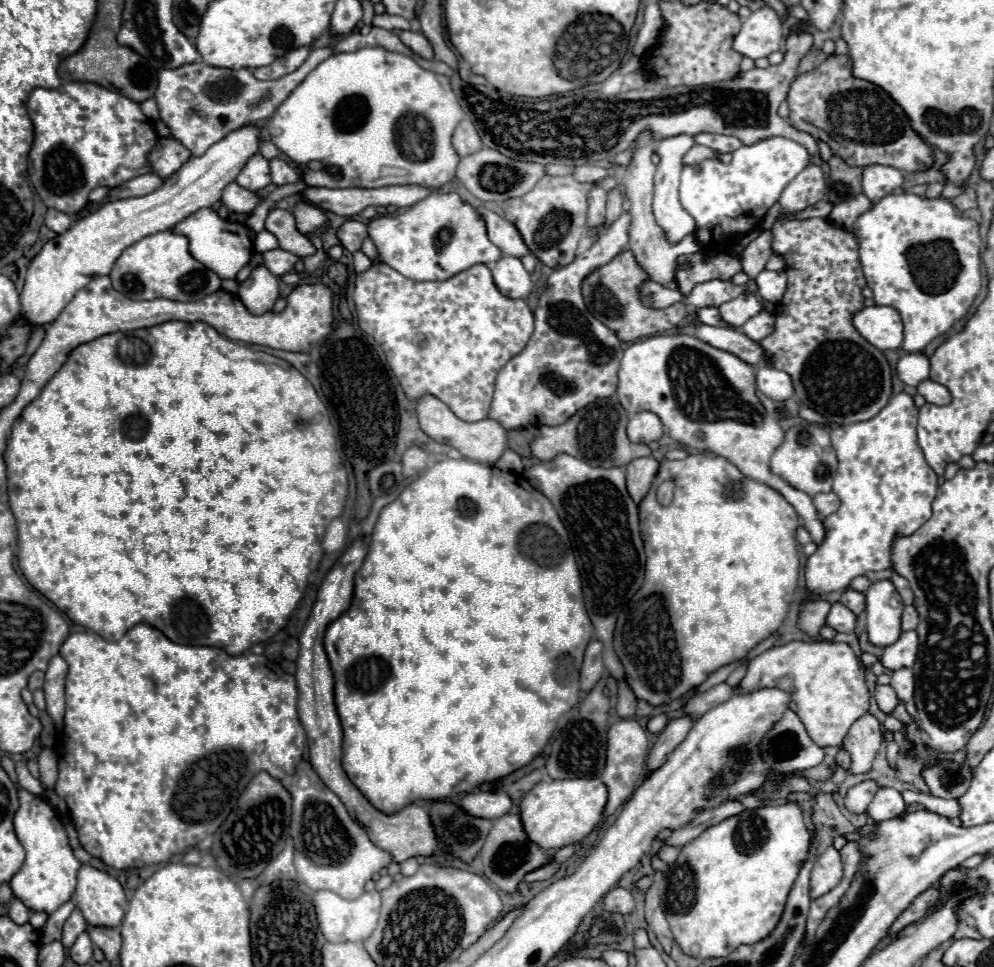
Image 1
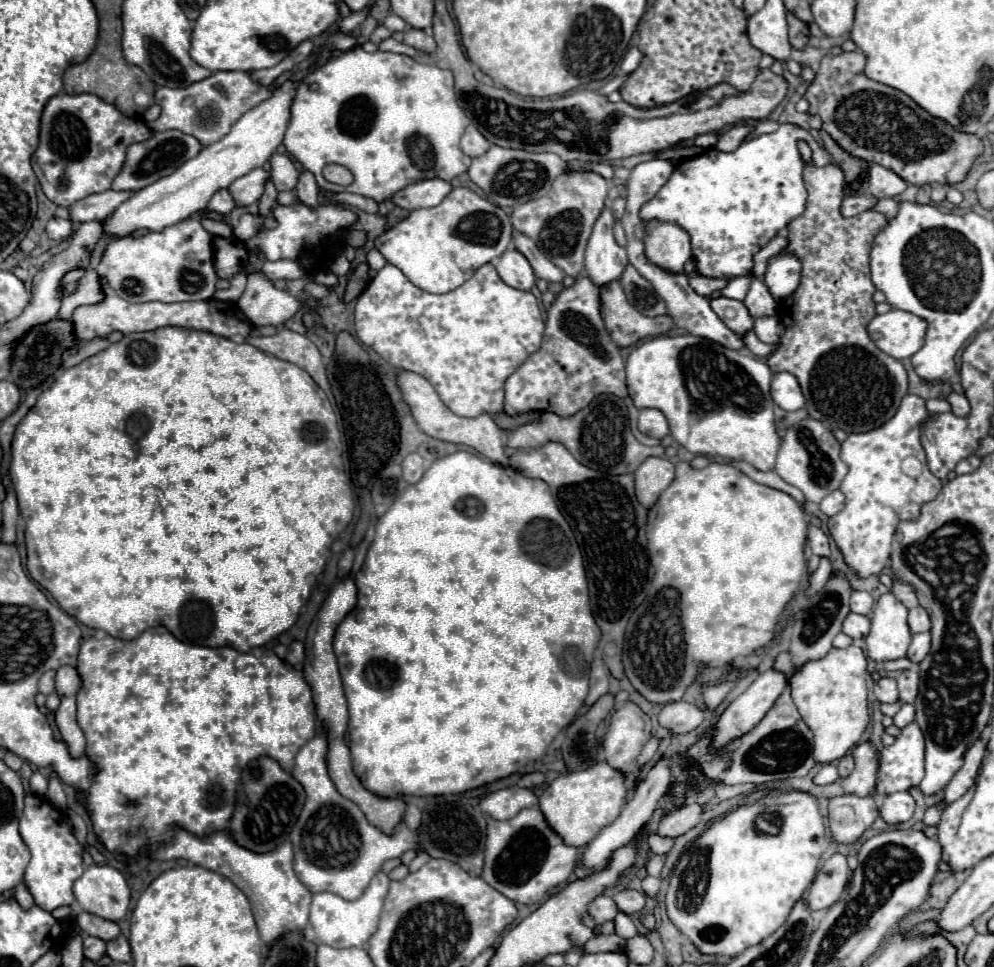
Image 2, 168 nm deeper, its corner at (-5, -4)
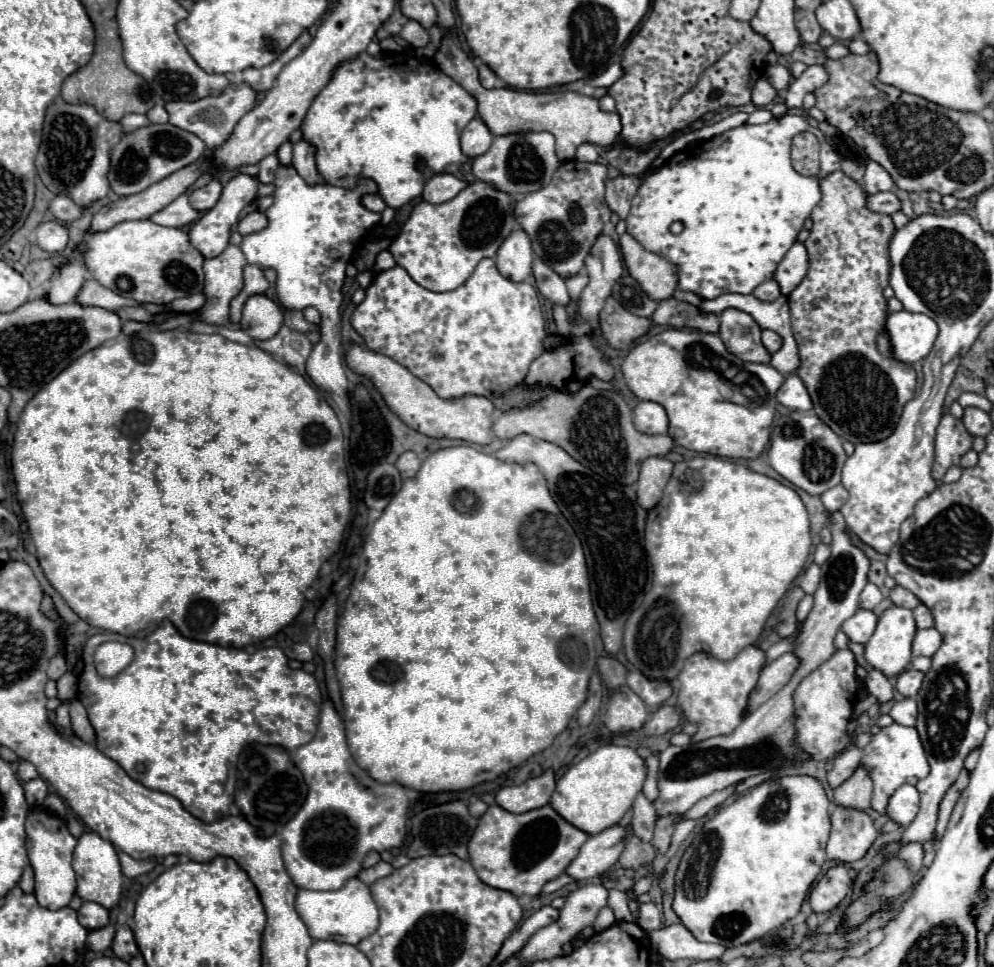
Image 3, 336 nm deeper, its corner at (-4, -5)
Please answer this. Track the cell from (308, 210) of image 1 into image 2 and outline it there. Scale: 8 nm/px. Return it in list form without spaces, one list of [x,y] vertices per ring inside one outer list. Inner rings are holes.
[[[303,172],[299,176],[299,182],[297,182],[297,188],[295,188],[295,194],[297,194],[297,200],[301,204],[307,204],[309,208],[317,208],[317,196],[319,196],[319,188],[315,184],[315,178],[311,172]]]

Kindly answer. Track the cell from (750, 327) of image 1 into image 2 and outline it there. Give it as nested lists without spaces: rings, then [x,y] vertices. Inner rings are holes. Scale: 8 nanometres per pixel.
[[[777,316],[767,318],[755,318],[755,334],[765,344],[777,344],[783,336],[783,324]]]

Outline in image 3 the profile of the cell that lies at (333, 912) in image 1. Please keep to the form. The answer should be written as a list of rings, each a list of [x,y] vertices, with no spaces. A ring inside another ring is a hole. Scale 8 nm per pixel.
[[[352,877],[342,889],[336,891],[298,889],[294,905],[312,939],[332,939],[338,943],[358,945],[360,939],[372,935],[378,927],[378,907],[372,899],[370,887],[358,877]]]

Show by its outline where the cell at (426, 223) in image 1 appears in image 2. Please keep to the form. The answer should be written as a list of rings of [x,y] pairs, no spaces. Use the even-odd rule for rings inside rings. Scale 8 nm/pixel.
[[[453,188],[439,206],[413,210],[397,226],[379,234],[373,244],[417,288],[445,294],[459,288],[477,268],[493,262],[511,248],[511,234],[509,216],[499,206],[479,198],[469,188]]]

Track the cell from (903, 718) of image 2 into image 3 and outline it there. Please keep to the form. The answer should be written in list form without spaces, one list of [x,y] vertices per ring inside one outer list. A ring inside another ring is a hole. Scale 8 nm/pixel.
[[[902,699],[896,701],[894,707],[890,709],[890,717],[900,723],[900,725],[914,725],[916,717],[918,717],[918,709],[916,709],[916,701],[914,699]]]

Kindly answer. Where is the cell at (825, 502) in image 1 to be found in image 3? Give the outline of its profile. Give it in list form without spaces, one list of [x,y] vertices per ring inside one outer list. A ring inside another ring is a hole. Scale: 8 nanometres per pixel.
[[[836,485],[834,489],[828,489],[826,493],[822,493],[822,503],[830,513],[838,511],[846,501],[848,501],[848,493],[844,485]]]

